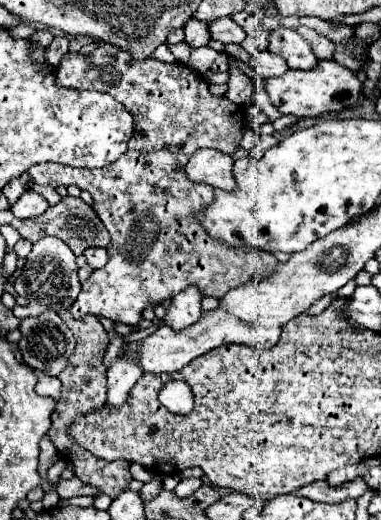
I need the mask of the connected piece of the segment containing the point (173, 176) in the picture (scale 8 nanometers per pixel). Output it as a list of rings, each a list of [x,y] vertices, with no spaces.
[[[98,43],[98,47],[90,53],[70,51],[62,57],[58,65],[58,85],[74,87],[74,89],[94,89],[112,95],[120,101],[134,117],[134,135],[128,141],[128,149],[120,155],[118,161],[102,167],[102,169],[76,169],[58,163],[40,163],[28,169],[34,183],[40,185],[76,185],[86,189],[94,203],[94,211],[110,231],[110,245],[108,245],[108,263],[102,269],[92,271],[92,275],[82,283],[82,291],[76,297],[70,313],[74,319],[82,319],[86,315],[108,317],[112,321],[120,321],[126,325],[138,325],[142,321],[142,311],[148,303],[172,299],[188,285],[196,285],[202,289],[204,295],[220,299],[230,289],[248,283],[258,273],[272,275],[280,261],[266,253],[252,247],[226,247],[222,241],[212,239],[196,221],[196,211],[202,211],[212,199],[212,187],[190,183],[186,179],[186,163],[190,155],[200,147],[214,147],[224,153],[234,153],[242,141],[242,119],[244,109],[232,103],[226,97],[212,95],[208,83],[182,63],[164,63],[158,59],[134,61],[126,51],[110,43]]]

